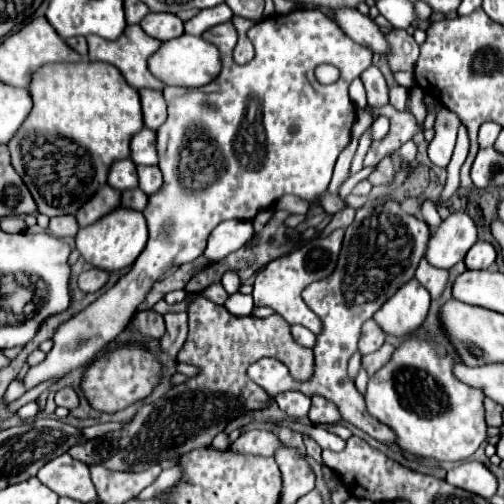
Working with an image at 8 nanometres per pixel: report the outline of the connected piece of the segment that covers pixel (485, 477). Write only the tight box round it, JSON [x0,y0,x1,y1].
[447,461,497,499]

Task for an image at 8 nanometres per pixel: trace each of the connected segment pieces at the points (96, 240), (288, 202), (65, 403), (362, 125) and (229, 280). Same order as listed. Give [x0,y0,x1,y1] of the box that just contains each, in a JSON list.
[[77,207,147,273],[275,195,309,214],[55,387,79,409],[353,107,373,139],[221,273,241,295]]

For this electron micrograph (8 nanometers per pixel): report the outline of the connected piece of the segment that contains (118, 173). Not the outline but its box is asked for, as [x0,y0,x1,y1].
[107,159,139,191]

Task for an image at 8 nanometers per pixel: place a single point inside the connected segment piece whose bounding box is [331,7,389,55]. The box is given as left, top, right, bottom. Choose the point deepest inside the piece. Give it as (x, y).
(359, 27)

